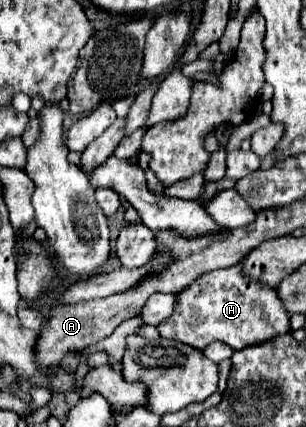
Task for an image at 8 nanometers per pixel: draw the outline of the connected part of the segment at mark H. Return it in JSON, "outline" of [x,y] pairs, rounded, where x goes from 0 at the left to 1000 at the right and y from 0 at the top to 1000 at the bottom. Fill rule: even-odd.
{"outline":[[[784,621],[706,630],[647,649],[621,672],[582,686],[582,710],[556,747],[516,761],[542,794],[595,799],[641,817],[667,817],[693,799],[725,799],[765,822],[863,803],[902,785],[948,780],[948,742],[889,672],[850,672],[791,644]]]}

